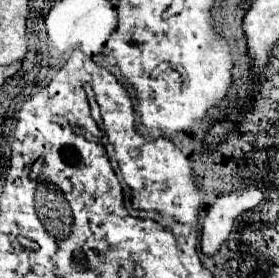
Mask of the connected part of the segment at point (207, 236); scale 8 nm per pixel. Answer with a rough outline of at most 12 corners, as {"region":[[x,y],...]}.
{"region":[[255,179],[217,197],[203,221],[201,251],[213,255],[235,217],[257,207]]}

